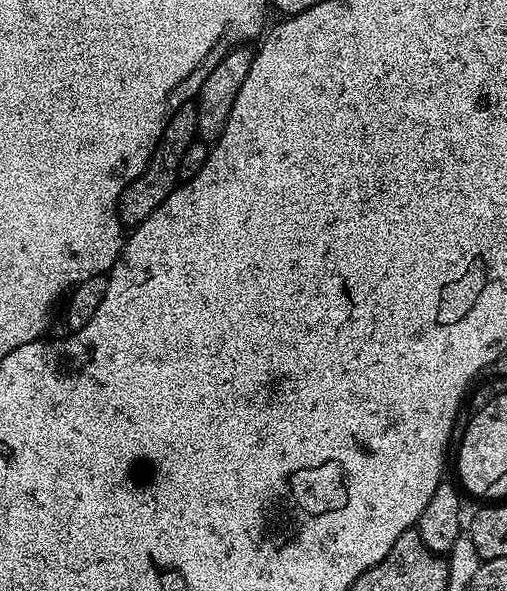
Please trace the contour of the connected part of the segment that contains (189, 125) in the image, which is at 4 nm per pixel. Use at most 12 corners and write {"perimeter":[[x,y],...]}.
{"perimeter":[[197,106],[171,114],[151,164],[119,198],[134,229],[173,193],[185,149],[196,142]]}

